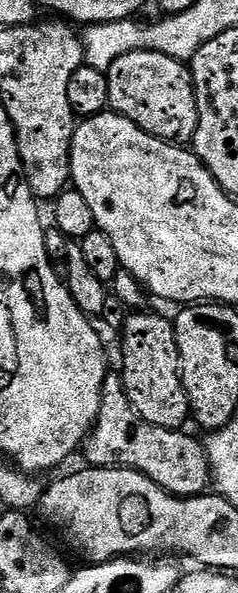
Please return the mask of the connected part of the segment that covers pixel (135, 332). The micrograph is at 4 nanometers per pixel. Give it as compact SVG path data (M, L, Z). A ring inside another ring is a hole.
M134 311L127 316L120 328L122 334L122 370L120 376L124 383L124 391L132 403L134 410L148 423L165 429L181 430L185 421L191 420L190 400L186 394L186 388L182 382L182 364L180 363L180 351L176 347L174 338L174 322L168 316L161 317L158 313L144 313Z

